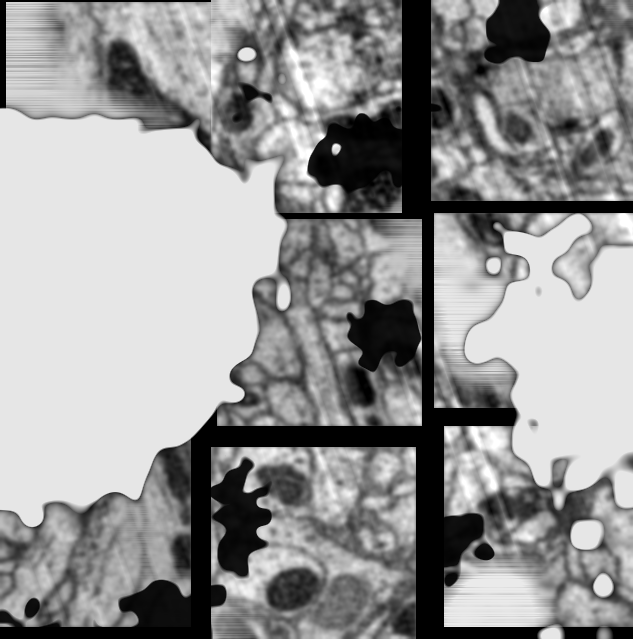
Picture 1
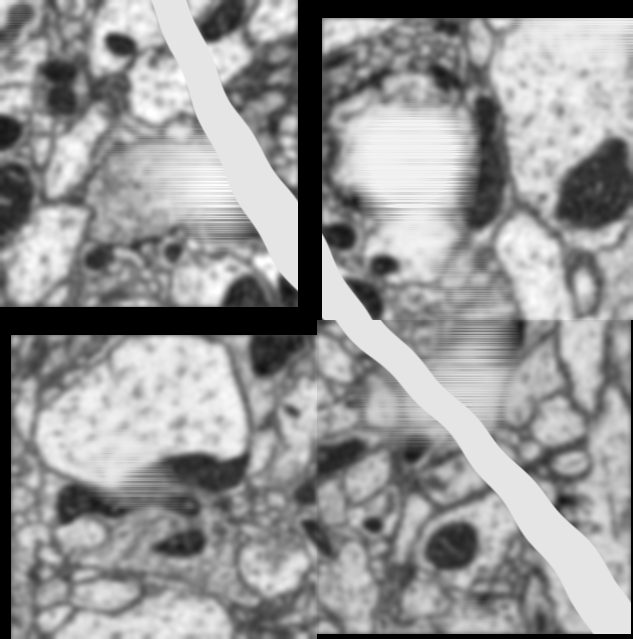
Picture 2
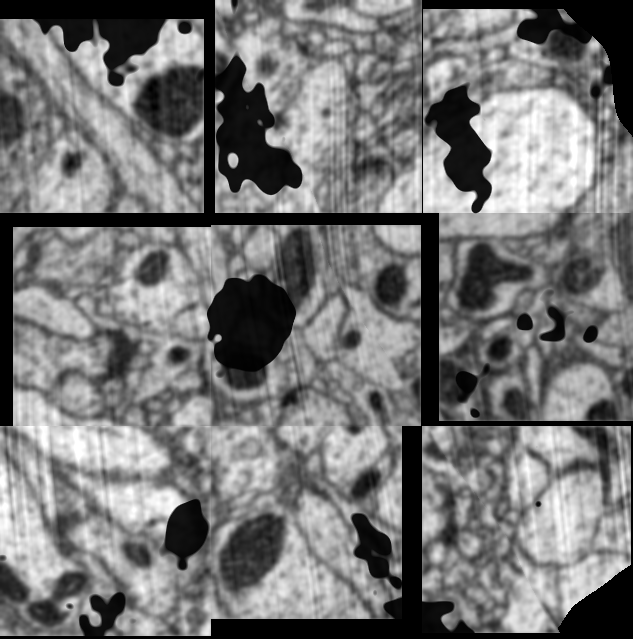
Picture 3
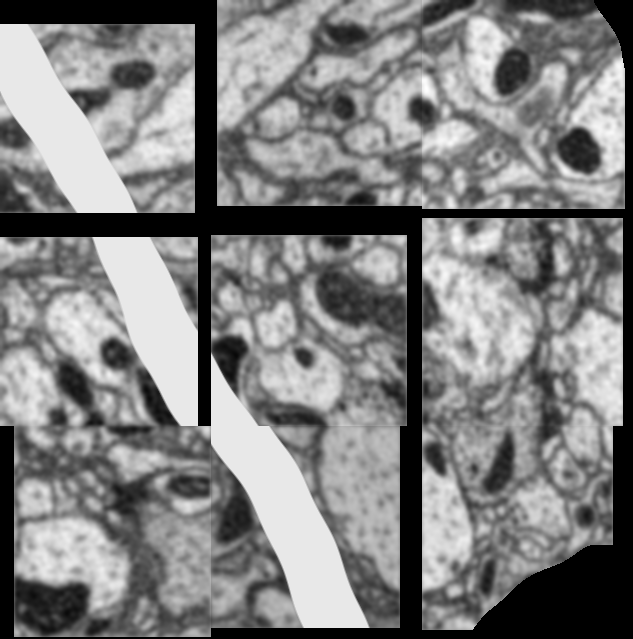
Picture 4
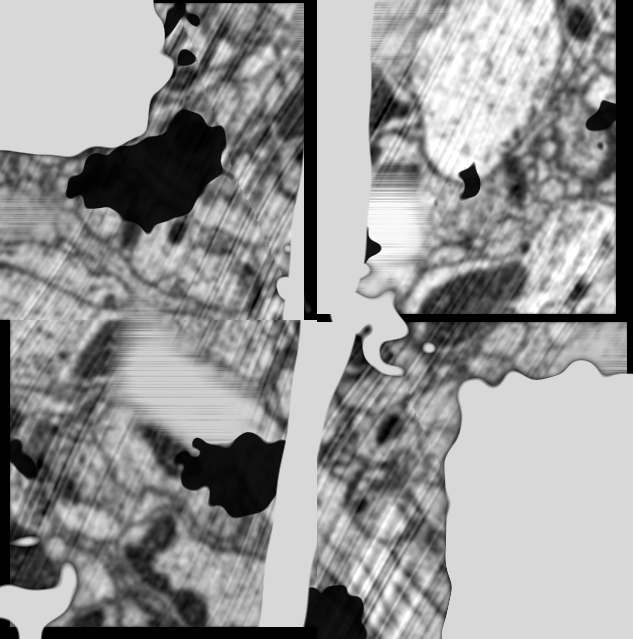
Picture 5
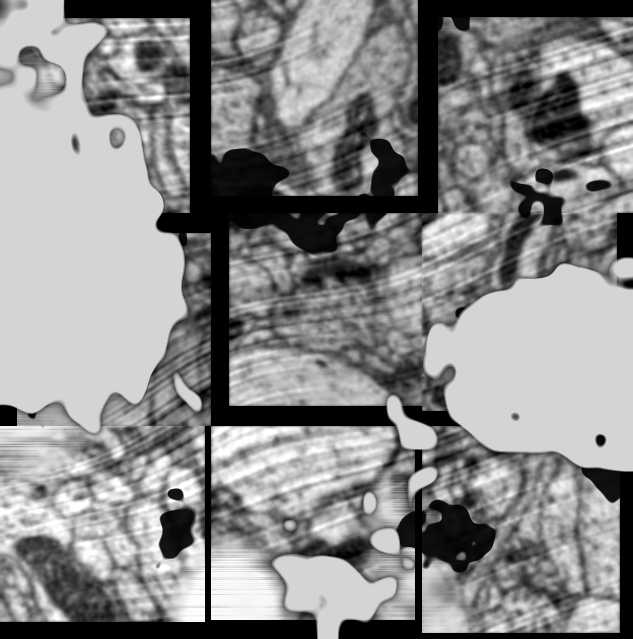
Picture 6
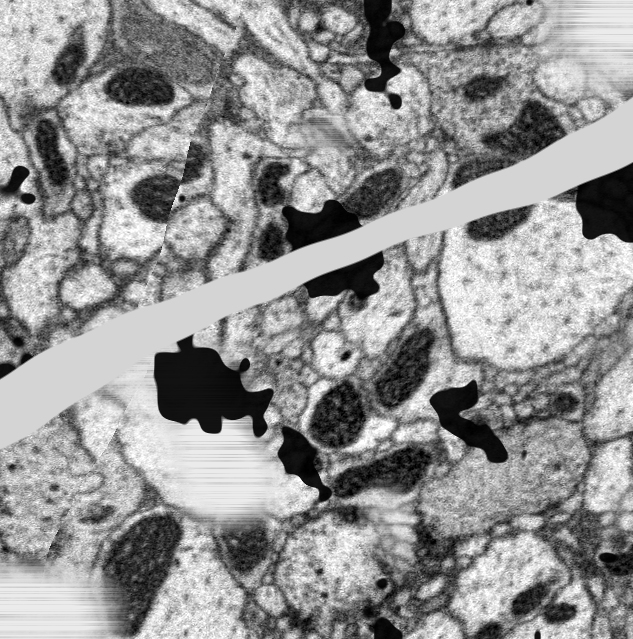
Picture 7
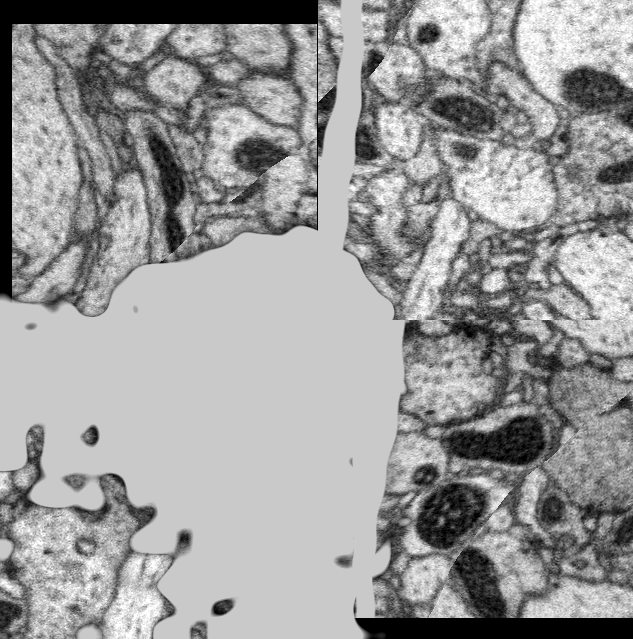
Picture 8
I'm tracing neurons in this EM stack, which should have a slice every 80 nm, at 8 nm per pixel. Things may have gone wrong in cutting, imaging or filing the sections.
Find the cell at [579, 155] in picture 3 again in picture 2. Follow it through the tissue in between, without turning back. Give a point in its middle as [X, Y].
[162, 421]

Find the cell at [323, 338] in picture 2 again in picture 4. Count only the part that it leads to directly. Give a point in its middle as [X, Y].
[284, 322]

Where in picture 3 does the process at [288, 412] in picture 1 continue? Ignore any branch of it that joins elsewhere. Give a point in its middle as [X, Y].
[195, 326]

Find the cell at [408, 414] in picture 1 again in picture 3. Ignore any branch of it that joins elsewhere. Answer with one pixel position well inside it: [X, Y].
[260, 250]

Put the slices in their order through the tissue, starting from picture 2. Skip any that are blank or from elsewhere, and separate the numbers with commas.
2, 7, 8, 1, 4, 6, 5, 3

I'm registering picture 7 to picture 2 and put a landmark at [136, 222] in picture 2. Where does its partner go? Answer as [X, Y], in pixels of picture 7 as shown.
[516, 442]

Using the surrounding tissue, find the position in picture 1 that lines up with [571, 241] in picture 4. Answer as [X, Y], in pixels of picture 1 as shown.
[538, 537]

